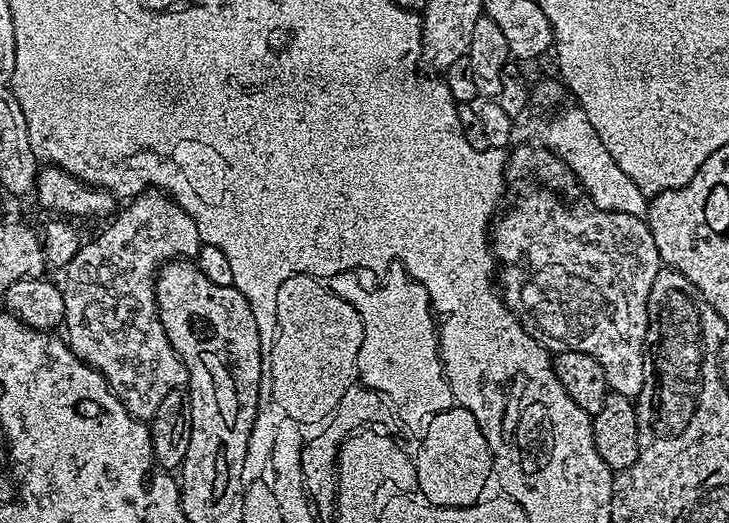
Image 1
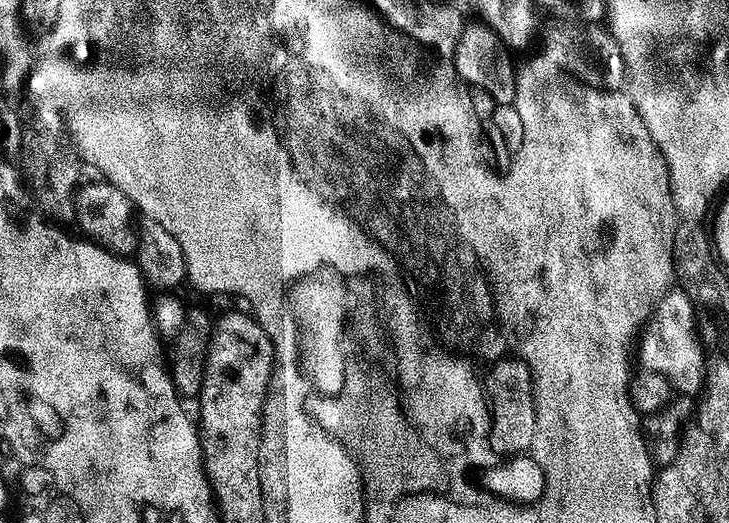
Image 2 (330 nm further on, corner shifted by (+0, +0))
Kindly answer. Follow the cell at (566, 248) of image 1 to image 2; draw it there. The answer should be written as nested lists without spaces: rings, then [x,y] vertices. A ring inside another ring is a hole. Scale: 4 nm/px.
[[[669,290],[664,293],[652,309],[638,336],[640,344],[639,367],[653,371],[666,378],[671,387],[680,394],[699,393],[704,380],[704,350],[693,334],[692,303],[683,290]]]

